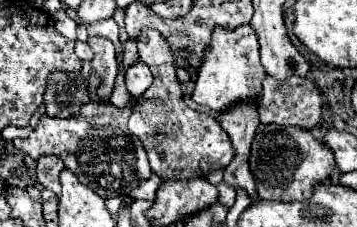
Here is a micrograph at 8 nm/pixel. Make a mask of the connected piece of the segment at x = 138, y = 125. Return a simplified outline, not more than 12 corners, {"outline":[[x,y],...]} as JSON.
{"outline":[[156,30],[136,38],[154,82],[128,128],[152,172],[208,174],[234,158],[212,114],[184,104]]}

